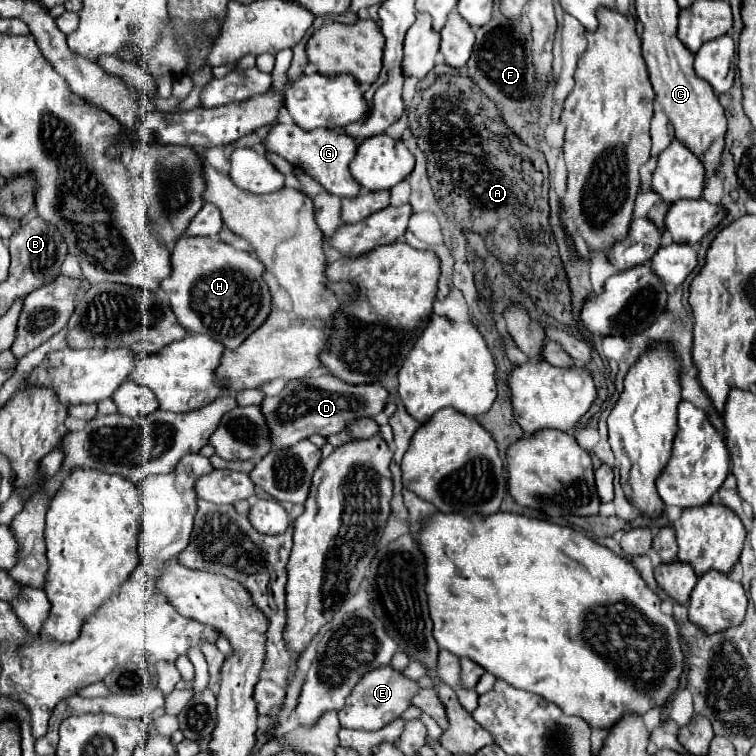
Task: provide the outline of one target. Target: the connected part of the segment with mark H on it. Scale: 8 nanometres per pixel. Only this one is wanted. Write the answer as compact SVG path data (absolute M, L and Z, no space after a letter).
M181 237L171 251L171 277L161 281L175 317L189 333L207 335L223 347L239 347L271 313L271 295L263 283L263 263L213 237Z

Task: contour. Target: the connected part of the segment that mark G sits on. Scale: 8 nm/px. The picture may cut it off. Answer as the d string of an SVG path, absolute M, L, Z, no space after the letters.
M275 123L269 127L269 133L261 141L261 147L265 151L277 153L291 165L303 169L309 177L313 177L317 183L325 187L327 193L339 195L339 197L353 197L359 193L361 185L353 179L349 171L349 163L355 157L355 143L353 139L339 129L315 129L315 131L305 131L298 126L291 126L291 123Z

